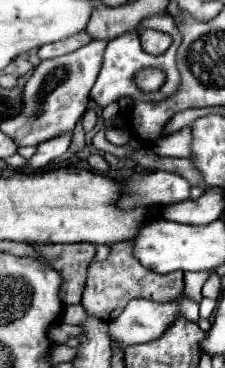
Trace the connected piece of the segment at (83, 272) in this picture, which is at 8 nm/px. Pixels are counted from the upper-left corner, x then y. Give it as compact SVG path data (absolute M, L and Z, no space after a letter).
M70 243L70 245L36 245L36 247L46 257L46 263L64 277L62 301L66 305L80 303L86 287L90 261L94 261L96 257L96 245Z

